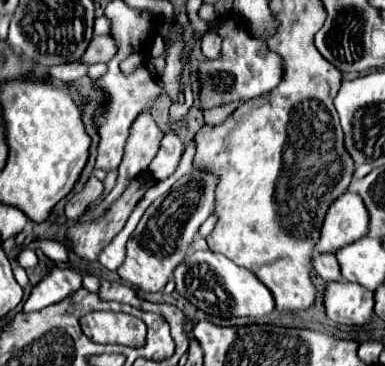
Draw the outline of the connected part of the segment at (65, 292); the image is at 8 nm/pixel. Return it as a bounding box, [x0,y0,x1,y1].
[23,267,81,313]

